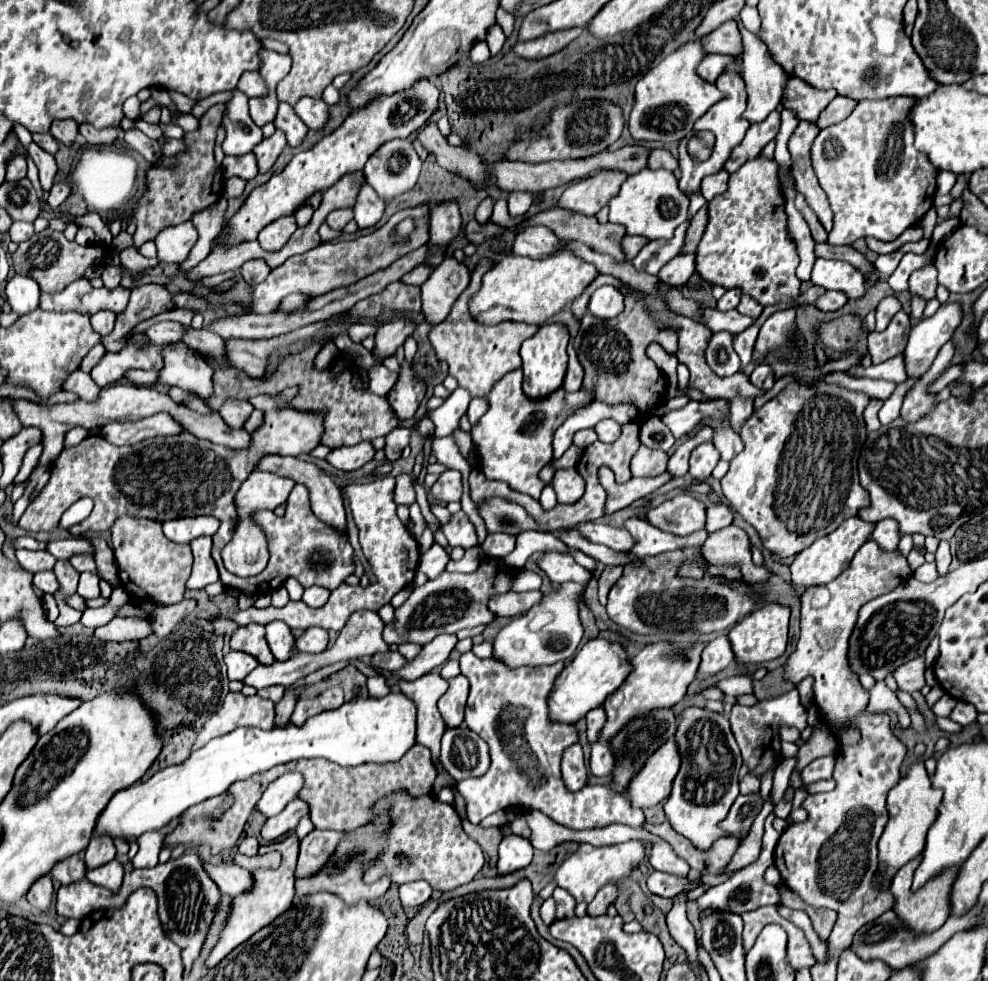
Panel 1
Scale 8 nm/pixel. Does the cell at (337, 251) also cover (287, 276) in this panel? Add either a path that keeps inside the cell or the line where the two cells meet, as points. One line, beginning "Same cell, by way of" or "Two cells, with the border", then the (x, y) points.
Same cell, by way of (319, 276)

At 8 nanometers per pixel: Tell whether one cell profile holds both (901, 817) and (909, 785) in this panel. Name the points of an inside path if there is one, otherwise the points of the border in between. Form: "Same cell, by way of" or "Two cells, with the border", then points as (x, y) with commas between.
Same cell, by way of (903, 815), (900, 799)

